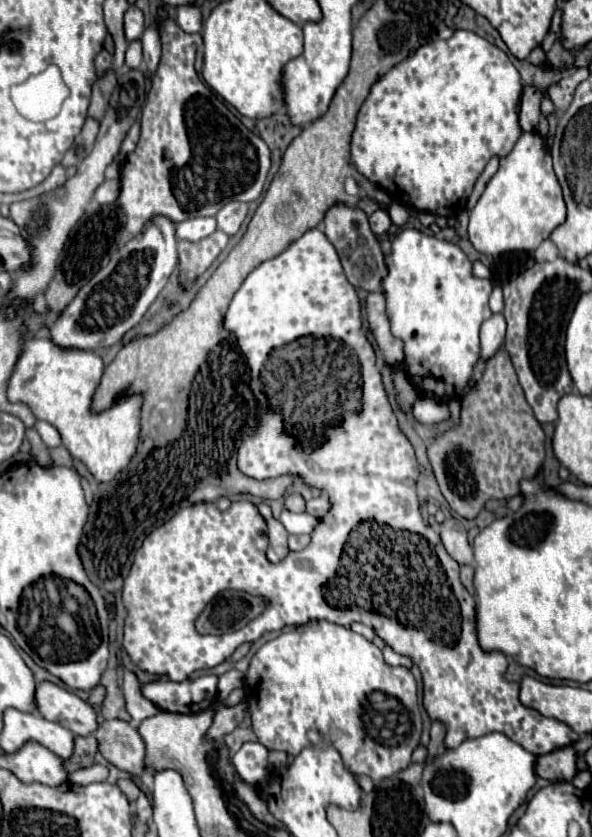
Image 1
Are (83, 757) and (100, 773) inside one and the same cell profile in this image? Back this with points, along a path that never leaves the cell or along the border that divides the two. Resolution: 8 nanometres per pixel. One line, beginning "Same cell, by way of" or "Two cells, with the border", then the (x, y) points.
Two cells, with the border (68, 774), (74, 773), (79, 769), (91, 767), (91, 765), (94, 765), (94, 763)

